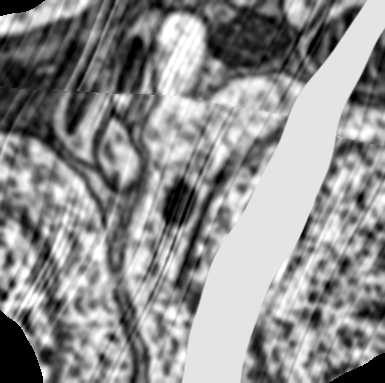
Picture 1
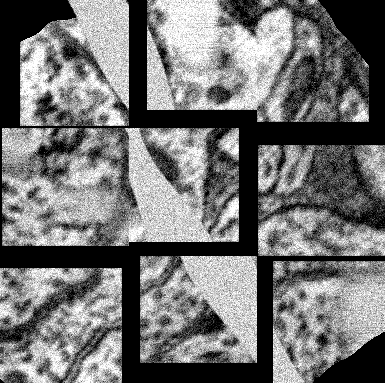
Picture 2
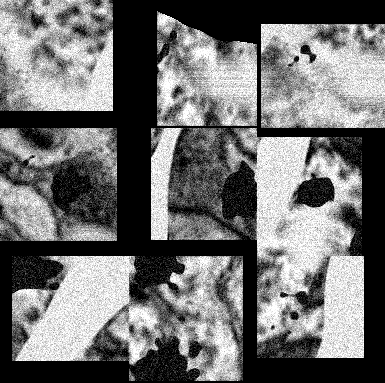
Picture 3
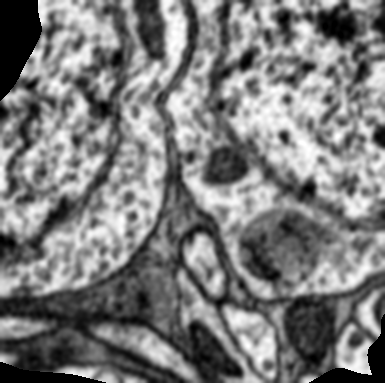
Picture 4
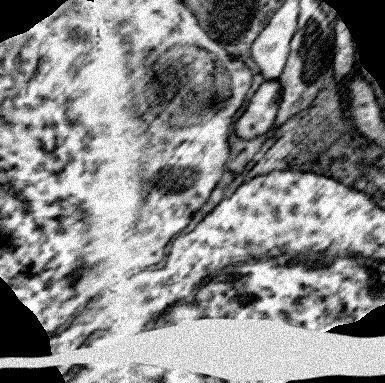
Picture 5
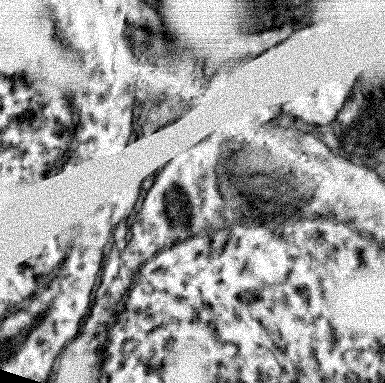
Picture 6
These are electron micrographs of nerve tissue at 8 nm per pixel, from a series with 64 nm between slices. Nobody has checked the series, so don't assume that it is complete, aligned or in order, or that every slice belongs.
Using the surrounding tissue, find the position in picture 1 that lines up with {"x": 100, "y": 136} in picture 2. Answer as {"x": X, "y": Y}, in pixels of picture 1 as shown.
{"x": 233, "y": 180}

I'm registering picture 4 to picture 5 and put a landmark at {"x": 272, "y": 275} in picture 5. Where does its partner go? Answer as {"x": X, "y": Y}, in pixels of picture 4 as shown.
{"x": 81, "y": 176}

